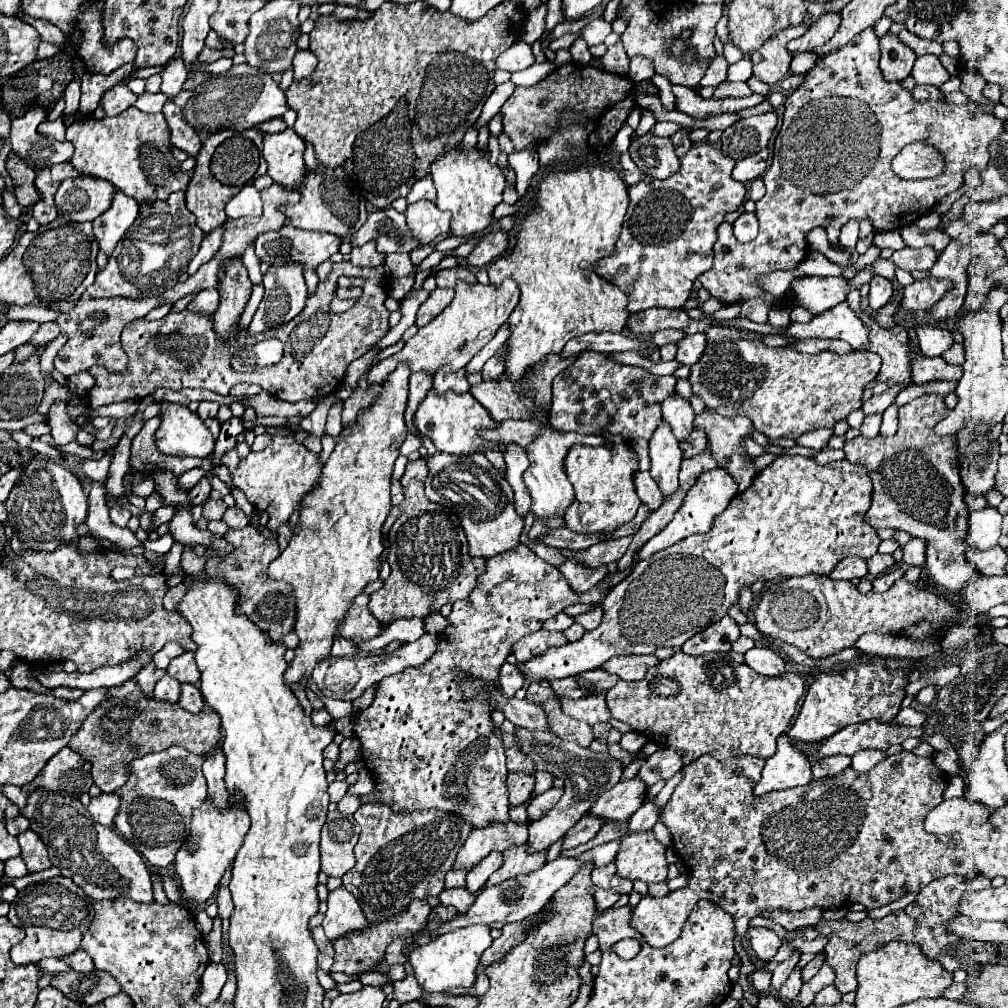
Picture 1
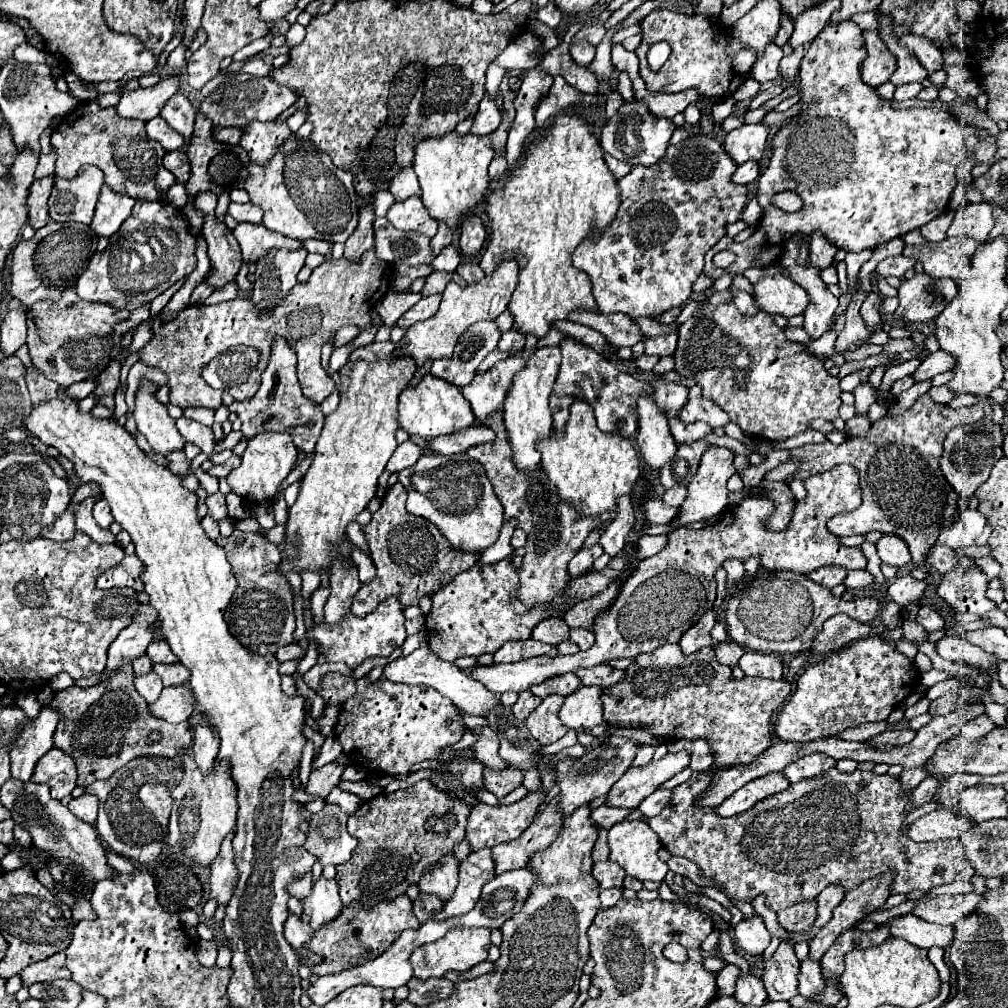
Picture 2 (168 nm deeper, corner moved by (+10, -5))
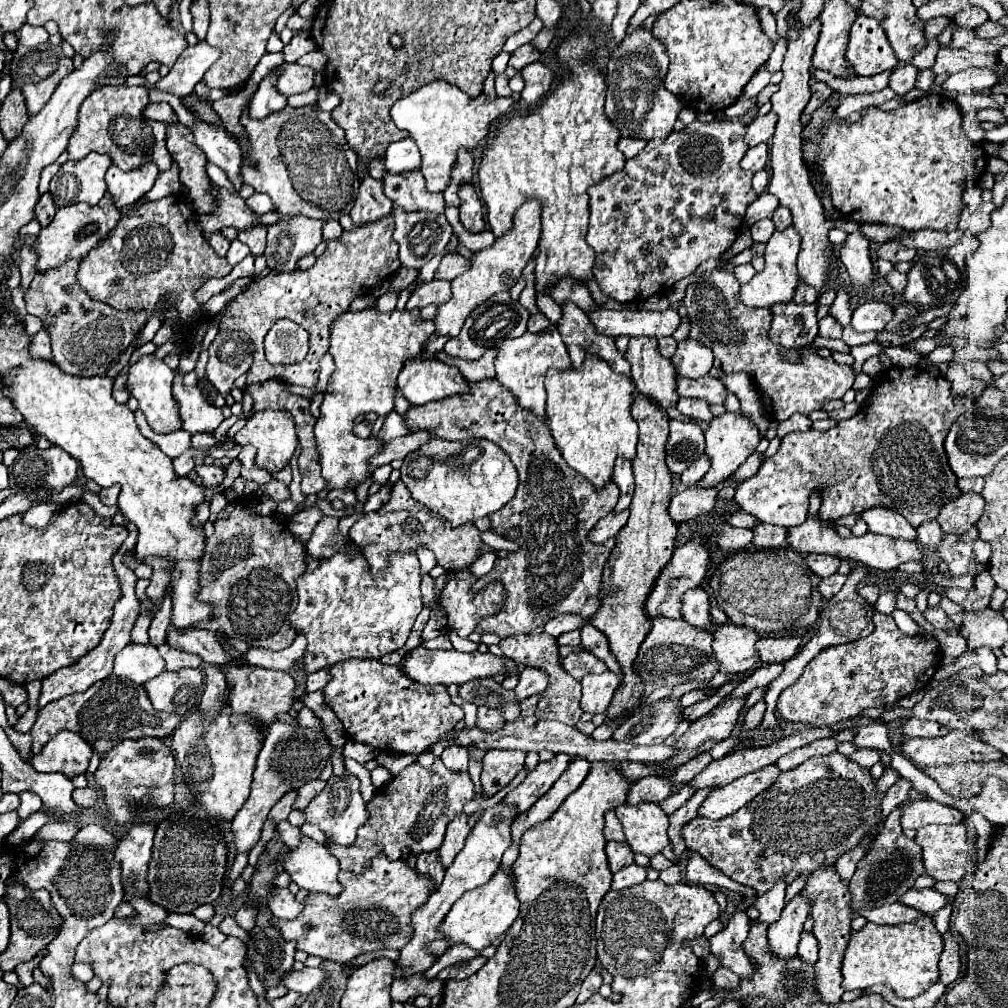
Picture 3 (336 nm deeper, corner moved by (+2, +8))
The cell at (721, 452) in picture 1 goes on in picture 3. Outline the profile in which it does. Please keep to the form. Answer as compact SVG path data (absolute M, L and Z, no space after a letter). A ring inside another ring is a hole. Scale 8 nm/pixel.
M709 374L699 380L677 380L677 392L683 398L701 398L709 404L723 404L727 400L727 388L719 378L711 378Z

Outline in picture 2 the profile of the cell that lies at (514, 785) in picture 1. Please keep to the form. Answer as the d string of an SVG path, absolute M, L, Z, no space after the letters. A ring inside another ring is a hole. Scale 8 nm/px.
M507 767L503 771L495 771L495 769L485 769L483 771L483 787L493 793L497 799L505 797L507 793L511 793L513 789L517 789L523 781L523 771L515 769L515 767Z

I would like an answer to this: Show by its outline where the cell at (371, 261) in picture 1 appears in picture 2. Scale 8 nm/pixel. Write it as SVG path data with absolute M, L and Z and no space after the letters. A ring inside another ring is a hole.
M367 203L359 209L359 223L351 237L345 241L345 257L349 261L357 261L365 251L373 247L373 203Z

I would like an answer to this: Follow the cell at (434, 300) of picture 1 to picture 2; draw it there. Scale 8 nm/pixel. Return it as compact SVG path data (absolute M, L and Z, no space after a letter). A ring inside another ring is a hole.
M441 295L421 297L421 301L417 305L413 305L405 315L401 315L401 319L397 321L397 325L403 327L403 329L407 329L407 327L411 327L417 321L429 319L439 309L439 303L441 303Z

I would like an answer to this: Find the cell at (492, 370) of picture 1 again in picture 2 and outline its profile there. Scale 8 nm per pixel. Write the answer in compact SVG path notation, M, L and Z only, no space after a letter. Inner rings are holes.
M509 329L507 333L503 333L499 349L501 351L521 351L525 347L525 335L517 329Z

